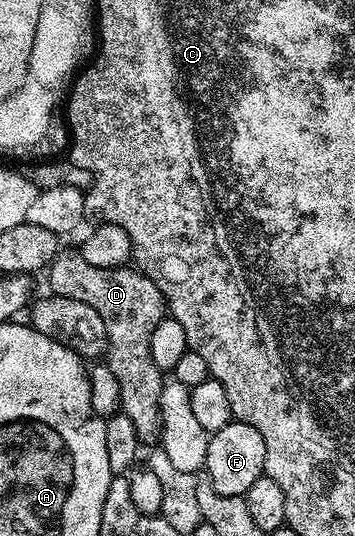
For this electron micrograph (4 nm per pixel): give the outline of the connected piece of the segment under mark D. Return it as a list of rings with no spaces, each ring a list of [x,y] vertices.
[[[76,251],[57,253],[46,270],[46,276],[47,288],[53,294],[82,300],[101,315],[108,336],[106,363],[118,379],[120,412],[134,423],[141,446],[155,446],[162,431],[160,400],[166,377],[154,363],[154,355],[150,355],[150,335],[154,335],[154,327],[158,327],[166,315],[162,291],[158,291],[155,283],[135,267],[93,267]]]

